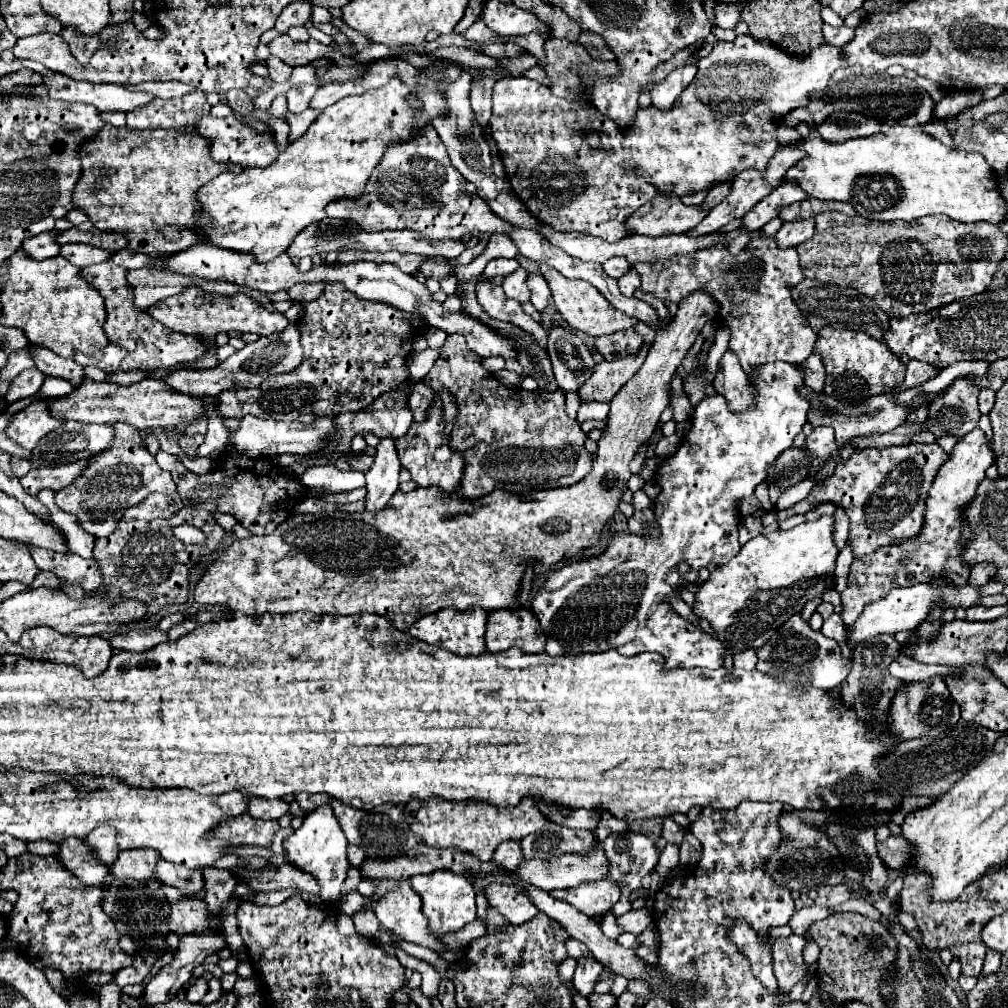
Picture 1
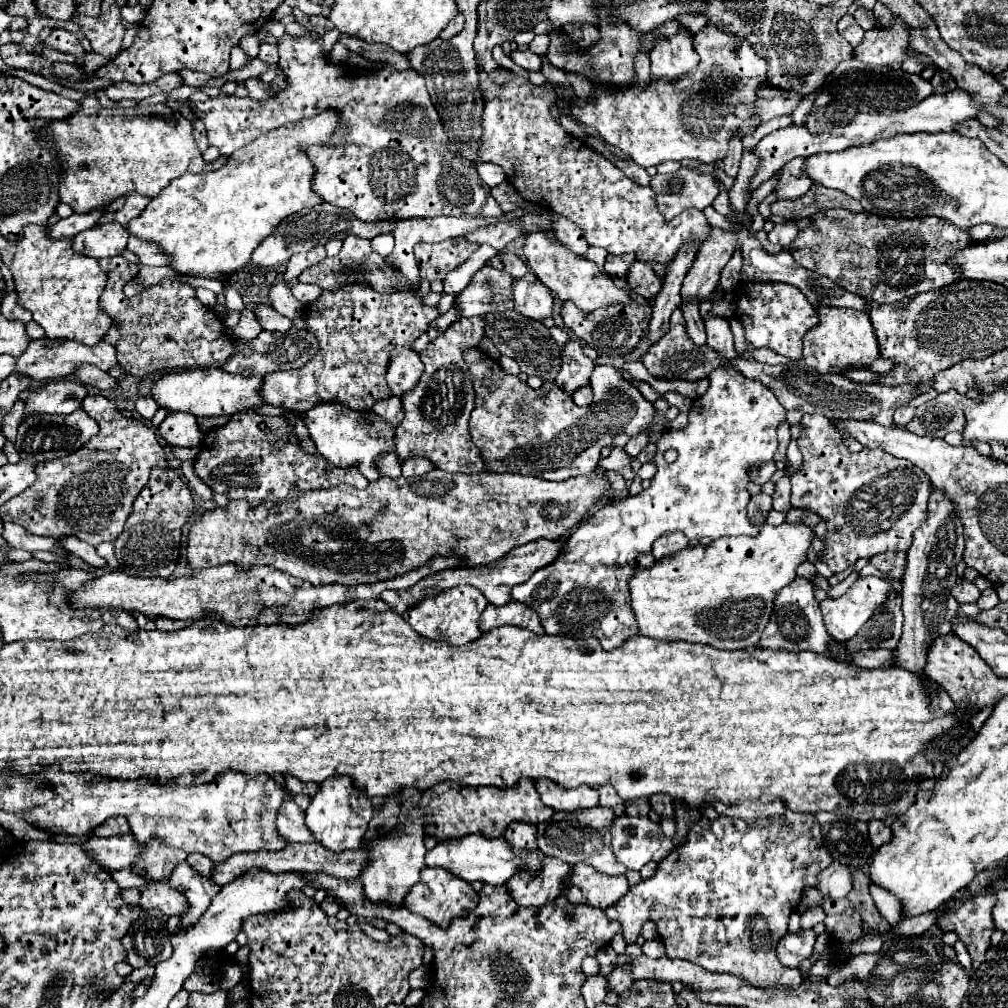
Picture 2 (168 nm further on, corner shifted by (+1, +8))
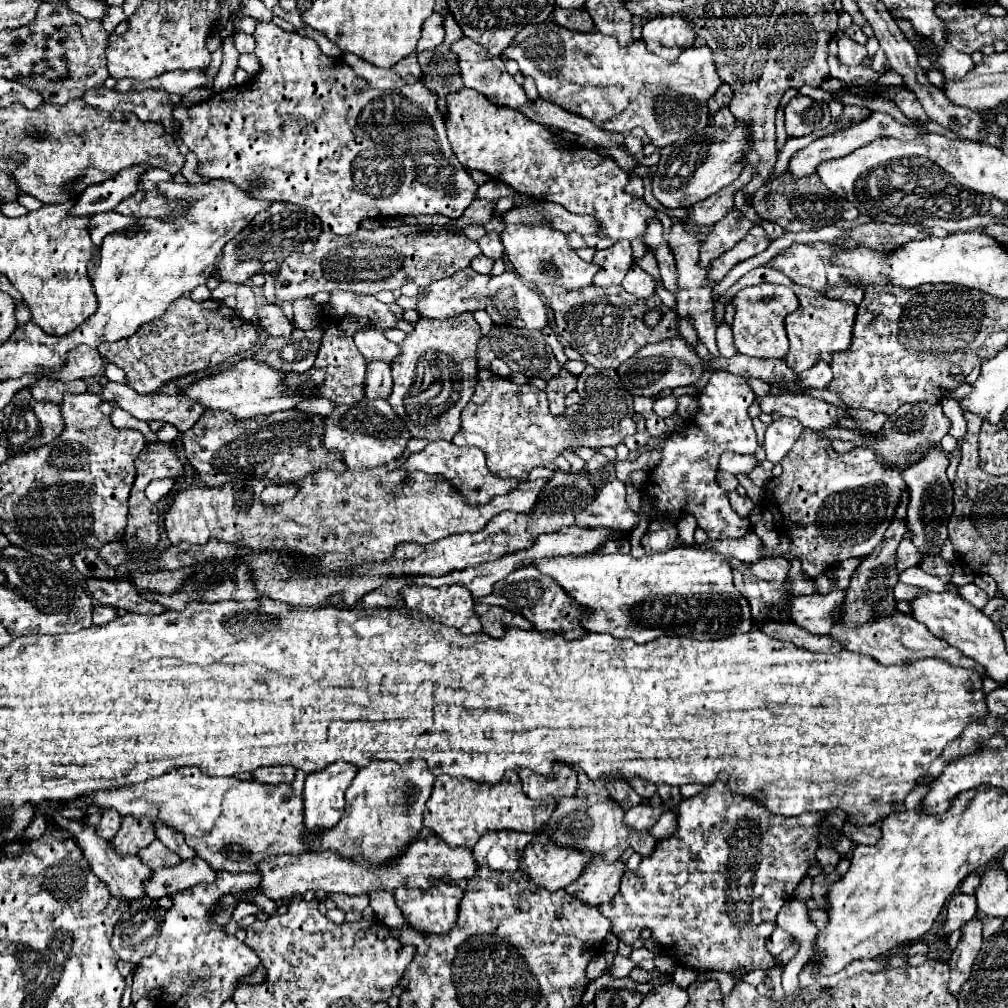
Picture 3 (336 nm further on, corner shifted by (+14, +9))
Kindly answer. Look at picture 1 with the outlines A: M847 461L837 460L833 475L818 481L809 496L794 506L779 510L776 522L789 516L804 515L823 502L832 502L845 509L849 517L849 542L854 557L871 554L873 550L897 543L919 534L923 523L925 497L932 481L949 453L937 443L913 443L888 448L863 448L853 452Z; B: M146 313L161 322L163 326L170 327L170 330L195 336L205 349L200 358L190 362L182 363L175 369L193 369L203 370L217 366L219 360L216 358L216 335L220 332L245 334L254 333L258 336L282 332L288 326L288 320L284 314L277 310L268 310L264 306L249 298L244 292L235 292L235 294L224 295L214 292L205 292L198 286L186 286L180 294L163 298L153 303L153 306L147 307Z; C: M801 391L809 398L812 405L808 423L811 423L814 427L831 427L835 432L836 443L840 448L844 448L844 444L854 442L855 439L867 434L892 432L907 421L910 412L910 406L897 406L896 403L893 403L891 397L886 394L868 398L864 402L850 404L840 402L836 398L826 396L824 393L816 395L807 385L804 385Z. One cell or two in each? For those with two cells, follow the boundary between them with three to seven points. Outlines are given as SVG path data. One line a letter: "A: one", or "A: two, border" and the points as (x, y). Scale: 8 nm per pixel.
A: one
B: one
C: one

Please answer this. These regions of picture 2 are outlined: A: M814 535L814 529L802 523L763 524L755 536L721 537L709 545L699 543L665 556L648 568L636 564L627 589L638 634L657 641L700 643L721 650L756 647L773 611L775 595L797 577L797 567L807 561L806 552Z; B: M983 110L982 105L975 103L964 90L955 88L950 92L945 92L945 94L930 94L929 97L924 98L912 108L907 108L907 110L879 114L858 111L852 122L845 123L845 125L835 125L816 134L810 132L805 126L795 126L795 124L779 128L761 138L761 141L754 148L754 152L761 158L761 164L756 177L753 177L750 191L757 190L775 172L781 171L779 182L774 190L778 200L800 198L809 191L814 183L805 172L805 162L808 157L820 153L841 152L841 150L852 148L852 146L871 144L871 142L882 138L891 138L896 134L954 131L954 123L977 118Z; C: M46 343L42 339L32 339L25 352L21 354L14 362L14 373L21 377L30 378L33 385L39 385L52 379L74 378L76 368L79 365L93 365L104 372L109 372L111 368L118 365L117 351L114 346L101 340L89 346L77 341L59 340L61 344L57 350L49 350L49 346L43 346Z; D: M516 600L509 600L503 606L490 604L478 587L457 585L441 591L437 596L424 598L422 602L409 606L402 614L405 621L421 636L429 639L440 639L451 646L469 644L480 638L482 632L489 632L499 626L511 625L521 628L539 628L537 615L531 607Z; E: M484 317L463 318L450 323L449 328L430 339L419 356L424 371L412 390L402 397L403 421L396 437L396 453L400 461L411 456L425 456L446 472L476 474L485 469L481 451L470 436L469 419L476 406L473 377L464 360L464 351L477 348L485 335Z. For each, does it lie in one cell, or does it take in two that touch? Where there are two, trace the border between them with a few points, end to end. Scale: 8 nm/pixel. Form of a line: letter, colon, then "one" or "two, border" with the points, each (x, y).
A: one
B: two, border (806, 158), (804, 156), (794, 157), (781, 171)
C: one
D: two, border (489, 604), (482, 610), (479, 616), (478, 625), (482, 631)
E: one

